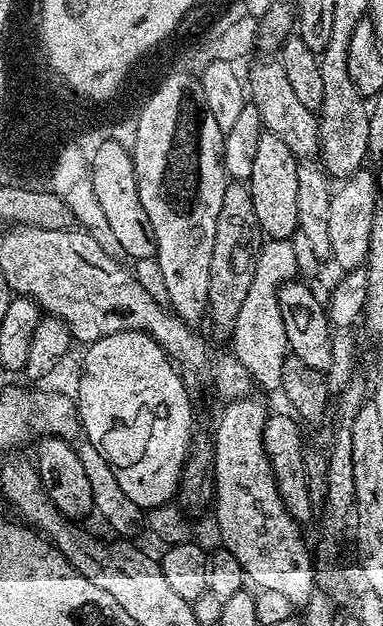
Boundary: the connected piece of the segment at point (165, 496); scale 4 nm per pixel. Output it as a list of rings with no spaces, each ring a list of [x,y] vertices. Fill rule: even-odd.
[[[122,331],[113,333],[109,337],[101,337],[96,343],[90,344],[83,355],[83,376],[79,379],[79,395],[77,394],[78,422],[81,424],[82,434],[94,445],[101,456],[109,463],[109,468],[117,477],[122,492],[135,501],[142,509],[159,509],[170,504],[176,498],[179,484],[183,478],[183,467],[187,463],[187,455],[191,451],[193,434],[191,426],[195,423],[195,411],[191,408],[191,395],[183,384],[180,368],[167,356],[165,349],[152,335],[144,331]]]

